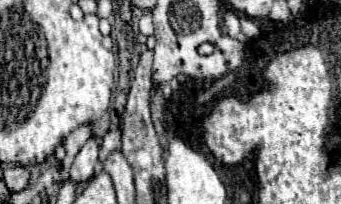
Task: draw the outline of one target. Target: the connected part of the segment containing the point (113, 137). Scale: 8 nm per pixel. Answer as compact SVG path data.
M110 130L104 138L102 138L102 148L100 148L100 162L104 162L108 158L110 152L114 152L120 146L120 130Z

